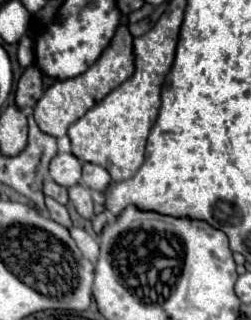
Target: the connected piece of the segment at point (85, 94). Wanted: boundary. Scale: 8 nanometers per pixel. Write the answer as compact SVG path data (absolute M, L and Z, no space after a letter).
M119 27L111 45L103 51L99 61L87 69L87 73L71 79L71 81L57 81L53 83L43 97L35 105L35 121L39 129L53 137L67 135L69 125L73 125L77 119L81 119L91 107L95 107L107 93L111 93L115 87L119 87L123 81L127 81L135 73L135 53L133 53L133 35L127 27Z

